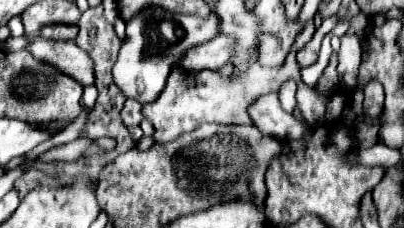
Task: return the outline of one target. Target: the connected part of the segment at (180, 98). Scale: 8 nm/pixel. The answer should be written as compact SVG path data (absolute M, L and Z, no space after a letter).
M173 67L161 95L153 103L145 103L141 113L149 119L155 127L155 141L167 143L175 141L183 133L191 133L203 123L223 123L223 125L237 125L247 123L251 125L251 117L245 111L247 105L253 103L255 97L247 95L233 95L233 87L203 87L203 71L189 73L181 71L181 67Z

